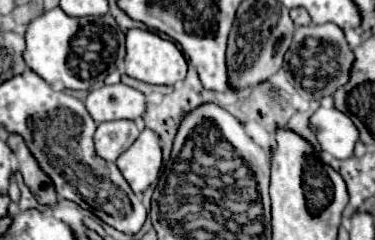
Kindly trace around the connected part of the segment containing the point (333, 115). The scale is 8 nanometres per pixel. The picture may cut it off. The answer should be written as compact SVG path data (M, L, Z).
M320 107L310 117L310 127L320 143L320 149L334 155L336 159L352 157L354 145L358 141L358 131L354 123L334 107Z

